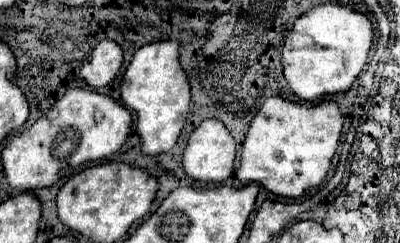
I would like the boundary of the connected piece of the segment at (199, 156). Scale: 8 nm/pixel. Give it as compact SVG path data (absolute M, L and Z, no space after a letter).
M209 118L203 120L191 134L185 154L183 154L183 168L185 174L191 180L203 182L207 186L217 186L223 184L231 174L233 174L233 162L235 162L235 138L231 136L231 132L225 128L223 122Z

